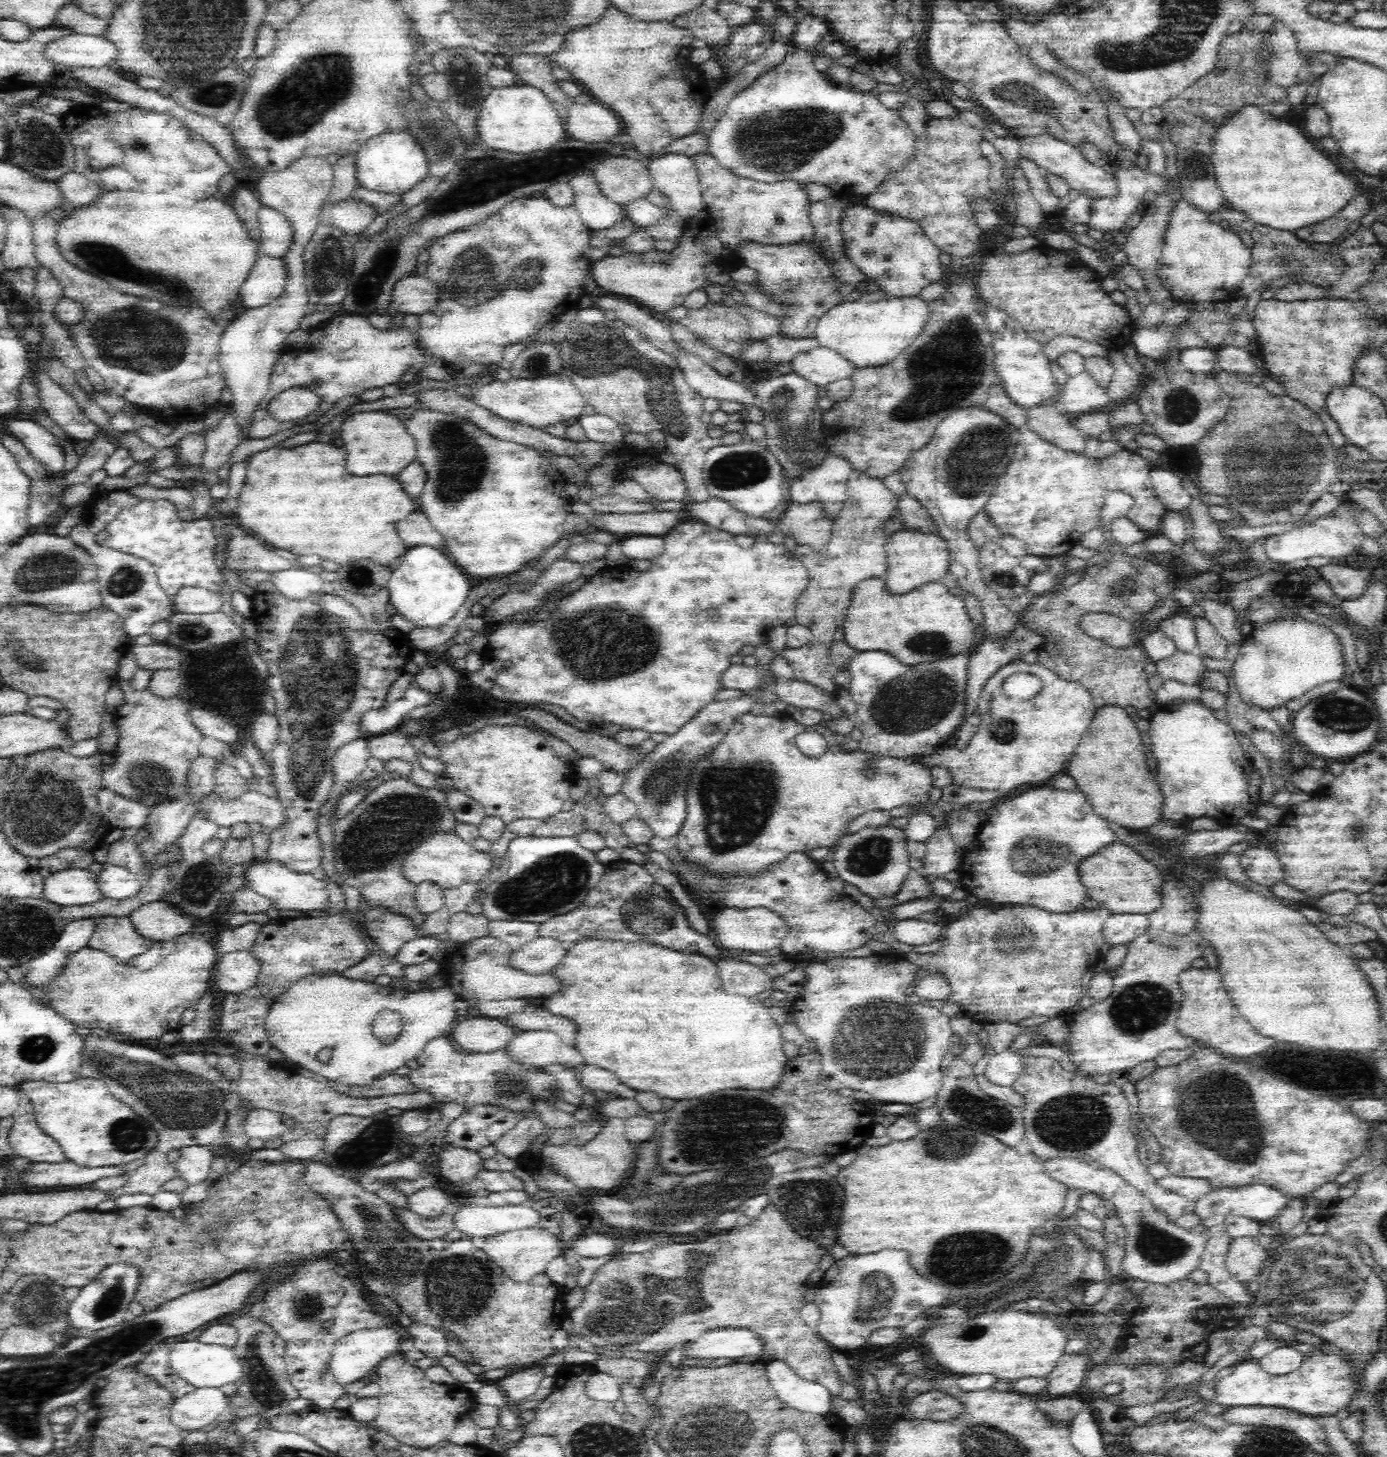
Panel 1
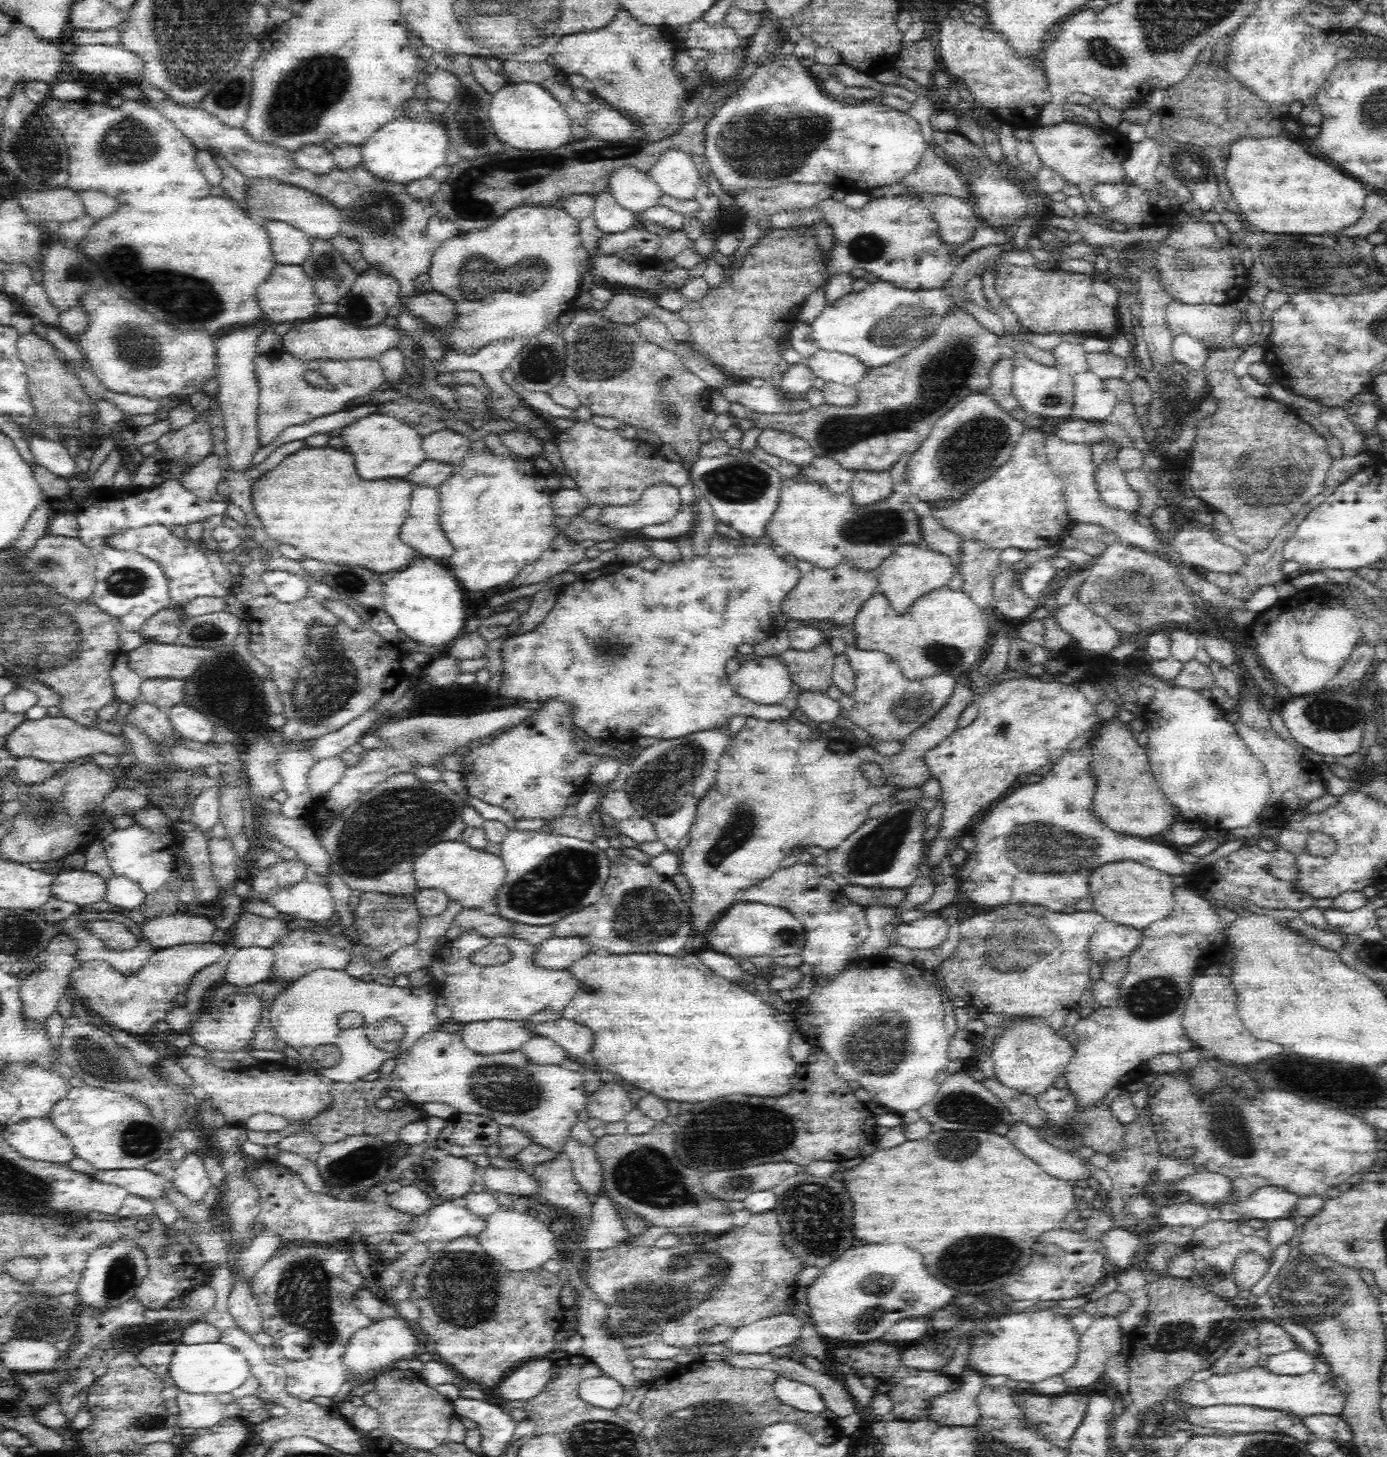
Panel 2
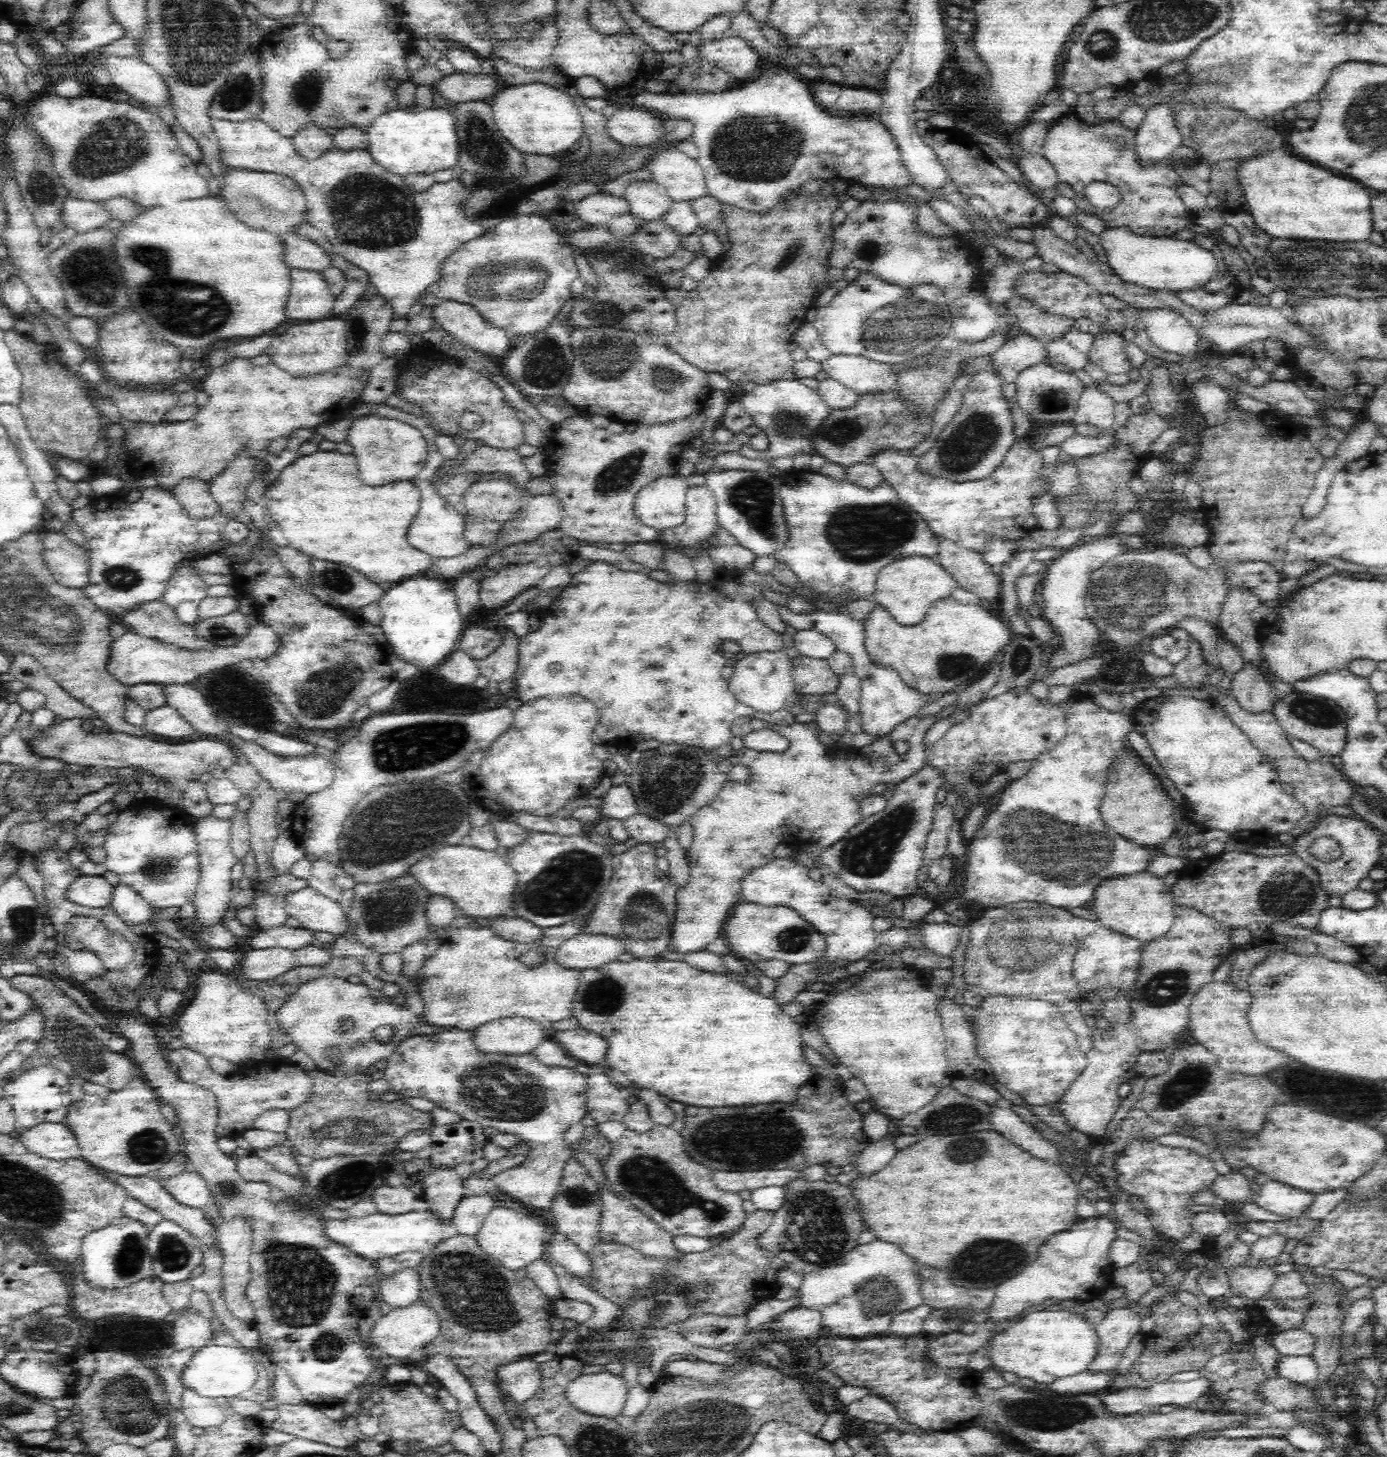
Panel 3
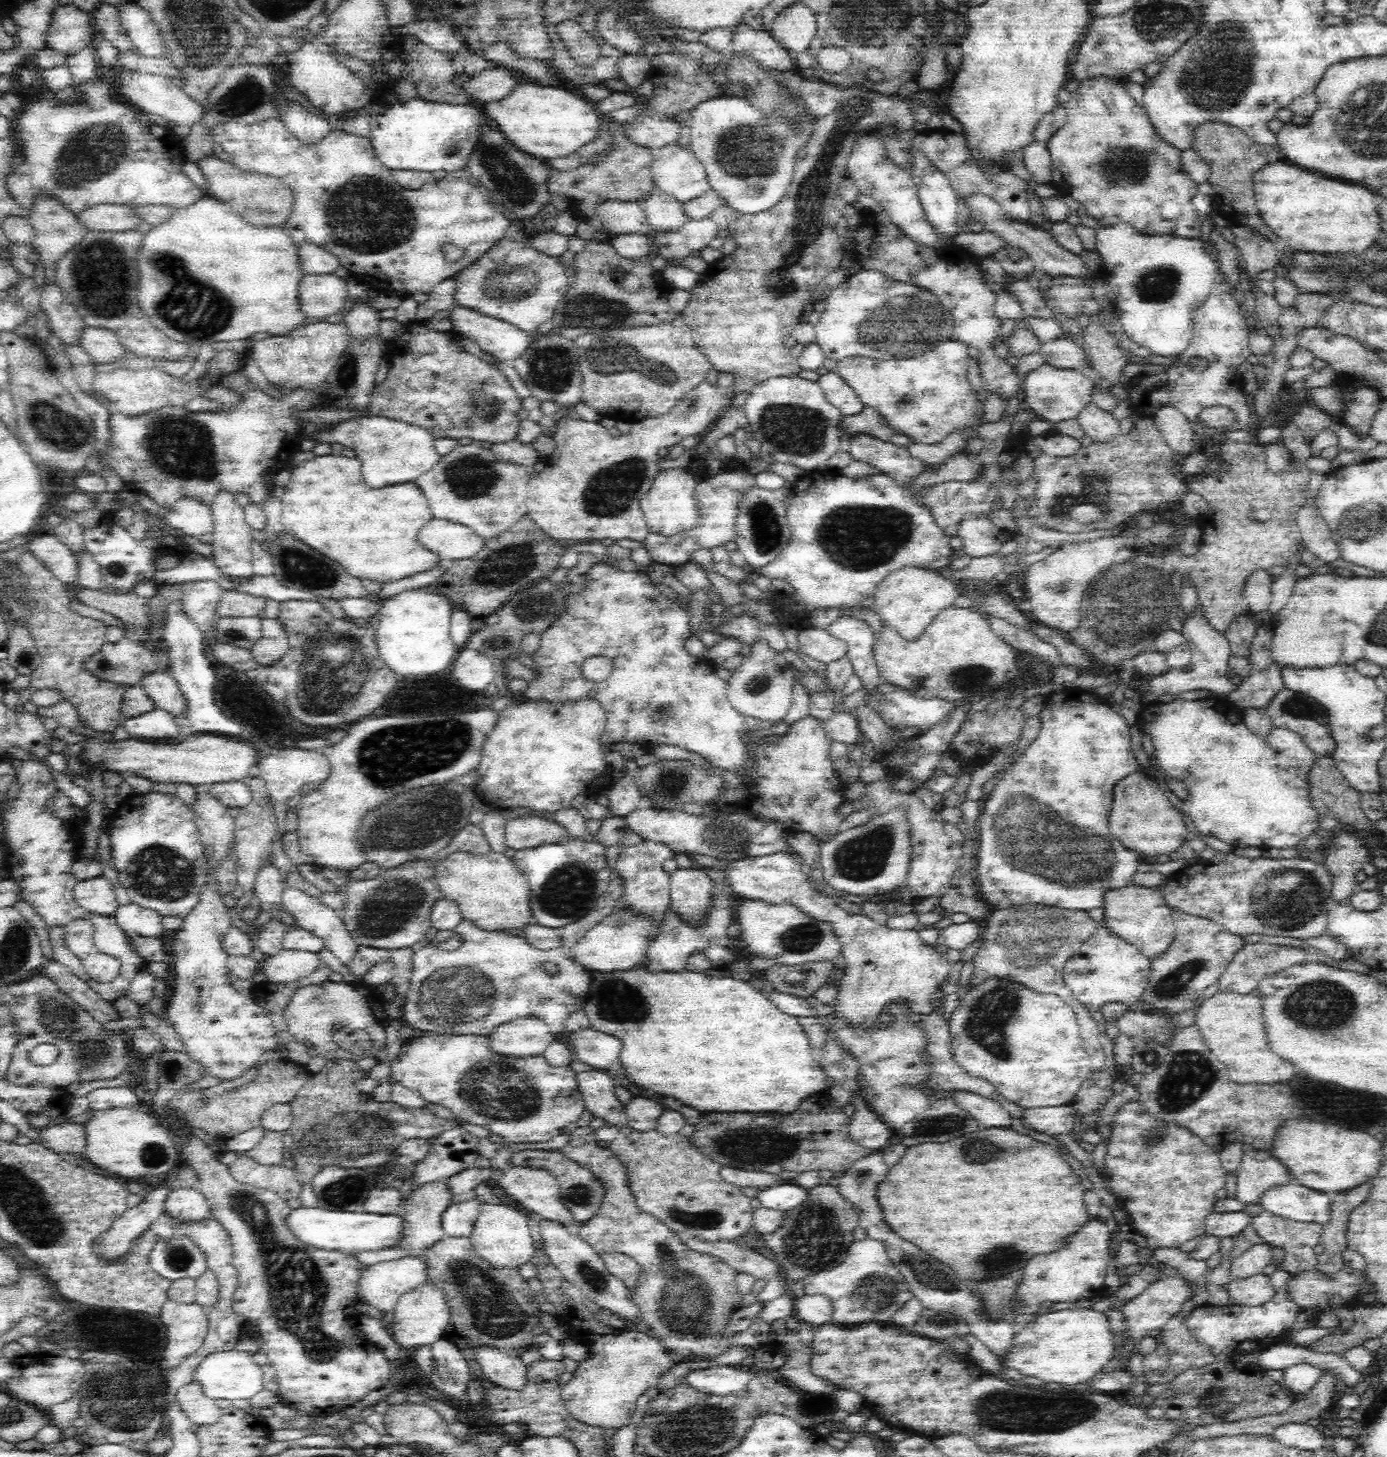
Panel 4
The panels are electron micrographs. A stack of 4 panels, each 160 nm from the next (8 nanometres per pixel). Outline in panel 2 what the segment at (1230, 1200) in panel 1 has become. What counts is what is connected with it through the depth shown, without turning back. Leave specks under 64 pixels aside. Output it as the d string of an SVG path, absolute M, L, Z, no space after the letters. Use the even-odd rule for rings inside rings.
M1264 1186L1237 1204L1217 1203L1220 1219L1226 1222L1241 1222L1246 1218L1258 1218L1271 1222L1290 1216L1301 1198L1280 1186Z

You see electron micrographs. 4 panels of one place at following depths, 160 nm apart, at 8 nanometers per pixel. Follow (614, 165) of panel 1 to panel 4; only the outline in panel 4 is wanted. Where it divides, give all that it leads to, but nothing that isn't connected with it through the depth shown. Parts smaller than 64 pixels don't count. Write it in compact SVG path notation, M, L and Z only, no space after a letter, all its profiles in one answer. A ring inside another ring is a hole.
M654 192L640 202L640 205L654 232L678 232L690 220L683 203L666 194Z

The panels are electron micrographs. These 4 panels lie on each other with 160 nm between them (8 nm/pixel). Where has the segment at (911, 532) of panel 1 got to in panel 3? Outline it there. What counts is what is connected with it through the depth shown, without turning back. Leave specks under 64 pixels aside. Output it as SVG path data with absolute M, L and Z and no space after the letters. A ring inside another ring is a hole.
M912 555L910 558L892 562L880 570L873 595L874 602L884 607L900 625L916 626L927 617L930 607L937 600L952 596L958 587L959 584L936 560L922 555Z

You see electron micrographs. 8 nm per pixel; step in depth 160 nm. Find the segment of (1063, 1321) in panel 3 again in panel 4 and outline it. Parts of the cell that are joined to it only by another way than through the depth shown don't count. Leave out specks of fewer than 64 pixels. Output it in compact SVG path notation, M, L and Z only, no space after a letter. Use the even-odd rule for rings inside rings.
M1064 1309L1034 1320L1014 1337L1011 1351L1002 1360L1004 1368L1014 1368L1024 1376L1034 1376L1044 1383L1077 1385L1087 1383L1114 1358L1119 1335L1112 1329L1105 1313L1094 1309Z

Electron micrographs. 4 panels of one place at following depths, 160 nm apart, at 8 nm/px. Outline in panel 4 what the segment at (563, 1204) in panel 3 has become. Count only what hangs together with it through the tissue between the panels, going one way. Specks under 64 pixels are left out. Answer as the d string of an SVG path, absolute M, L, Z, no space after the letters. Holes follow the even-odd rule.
M561 1149L552 1150L521 1150L514 1152L507 1160L507 1164L512 1167L530 1167L536 1169L544 1169L554 1176L558 1181L561 1199L564 1200L565 1205L571 1210L578 1227L582 1222L586 1222L591 1216L594 1216L601 1207L604 1198L604 1186L596 1178L596 1174L588 1167L580 1166L577 1162L566 1158L566 1155Z

